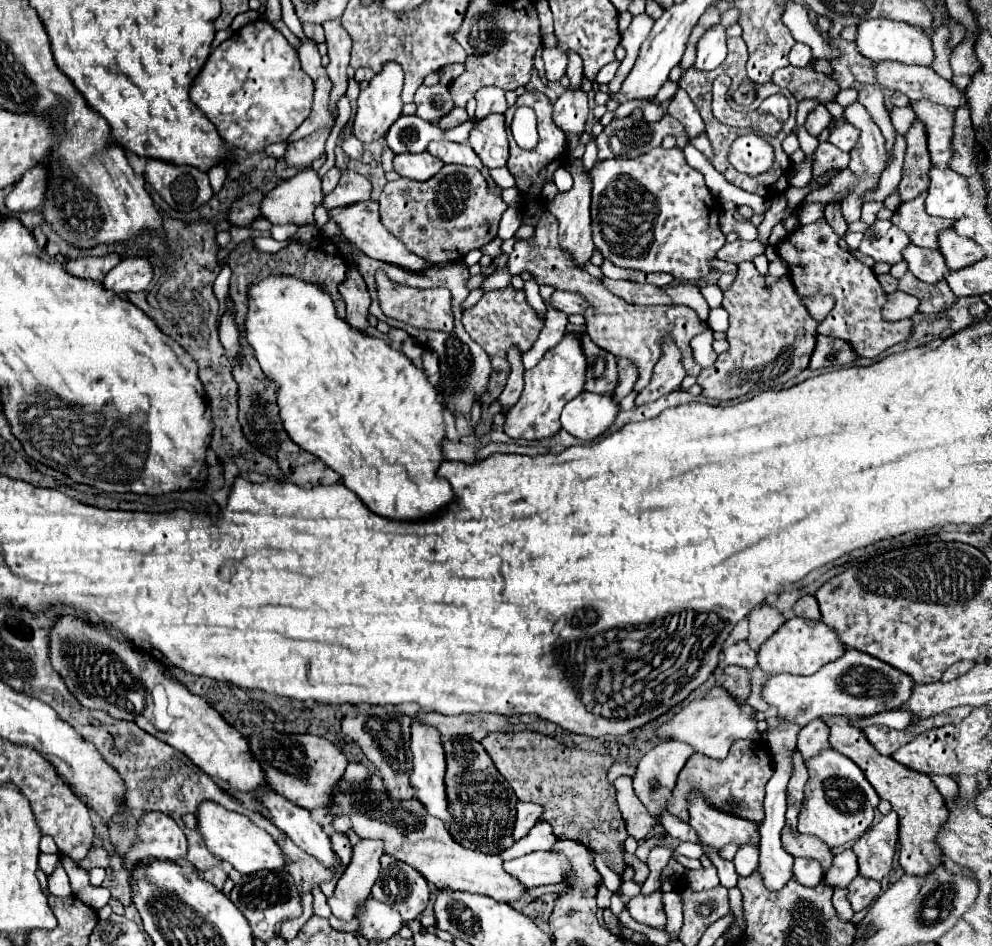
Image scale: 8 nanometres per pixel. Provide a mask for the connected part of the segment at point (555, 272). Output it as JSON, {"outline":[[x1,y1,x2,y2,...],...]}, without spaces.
{"outline":[[549,212,539,220,535,236,537,236,535,238,537,244,515,242,515,250,511,252,509,262,507,262,509,272,521,274,523,270,529,270,539,284,551,284,561,290,573,290,573,292,583,294,589,302,589,308,583,314,585,322,587,322,587,334,599,348,615,354,617,358,627,358,637,366,639,378,635,382,635,392,639,392,641,388,645,388,649,384,649,378,653,376,653,366,661,358,661,342,667,336,681,350,681,356,683,356,681,360,683,360,685,372,689,376,697,376,701,372,701,366,695,362,689,342,693,336,705,332,709,326,699,320,699,316,693,308,681,306,681,304,635,306,635,304,629,304,623,298,611,294,601,282,597,282,597,278,587,274,581,266,577,266,577,262,573,262,573,254,565,254,565,250,561,250,557,218,553,218,553,214,549,214]]}

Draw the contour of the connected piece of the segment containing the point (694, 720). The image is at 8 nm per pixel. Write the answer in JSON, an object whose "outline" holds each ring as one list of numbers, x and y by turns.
{"outline":[[715,686,705,692,705,698,691,700,687,706,683,706,671,720,667,720,659,730,657,736,661,740,679,740,689,746,693,746,695,752,705,754,709,758,725,758,729,752,729,746,737,738,755,740,757,738,757,726,751,714,741,714,741,704,735,702,723,688]]}

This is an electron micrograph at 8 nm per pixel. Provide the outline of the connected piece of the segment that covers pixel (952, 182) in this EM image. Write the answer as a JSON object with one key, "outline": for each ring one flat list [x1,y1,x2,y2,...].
{"outline":[[939,166,929,168,929,178,931,178,931,184,925,200,927,212,931,216,959,220,969,202,967,180,961,174,949,168,943,170]]}

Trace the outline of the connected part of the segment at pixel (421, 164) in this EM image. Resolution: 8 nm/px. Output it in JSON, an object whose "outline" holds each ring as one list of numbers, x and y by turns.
{"outline":[[421,152,421,154,397,154,393,160,393,168,395,172,399,172,401,176,409,178,409,180,419,180,425,182,429,178,433,178,439,170,441,170,443,162,435,156,431,156,429,152]]}

